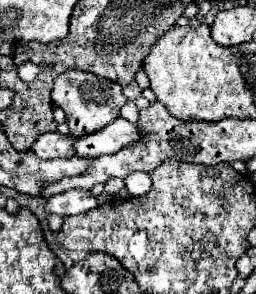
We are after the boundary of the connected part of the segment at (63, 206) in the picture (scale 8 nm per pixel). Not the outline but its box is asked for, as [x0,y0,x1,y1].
[45,190,97,216]

